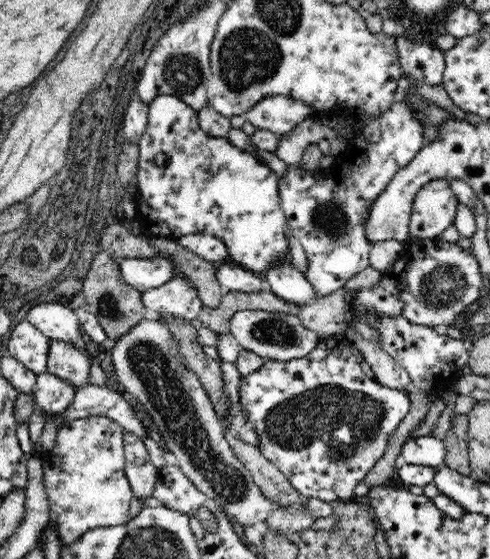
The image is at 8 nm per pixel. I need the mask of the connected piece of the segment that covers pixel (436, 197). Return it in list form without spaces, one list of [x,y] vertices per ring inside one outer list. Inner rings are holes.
[[[432,180],[416,194],[410,217],[409,237],[418,239],[434,239],[442,236],[444,231],[455,224],[456,208],[459,201],[451,190],[450,180]]]

